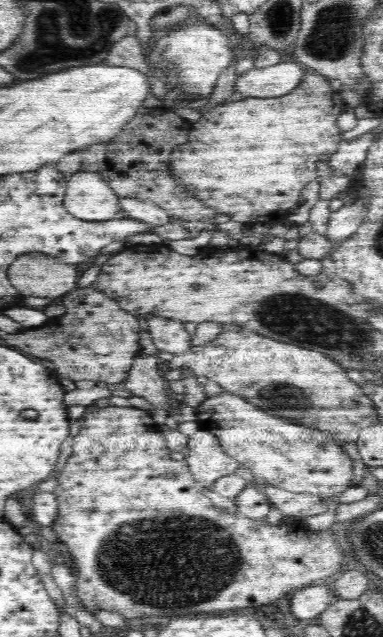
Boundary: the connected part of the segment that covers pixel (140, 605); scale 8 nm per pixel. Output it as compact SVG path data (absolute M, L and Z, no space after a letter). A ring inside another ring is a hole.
M108 406L96 412L90 412L84 416L84 424L78 436L72 440L72 456L64 464L62 472L55 477L58 486L53 491L56 495L56 511L58 516L54 520L51 529L56 533L57 541L64 543L74 562L76 594L88 613L94 614L96 610L106 610L118 613L122 618L137 619L152 617L154 621L163 621L154 616L188 616L188 614L208 614L208 612L226 612L226 610L238 610L238 608L250 608L250 606L262 606L270 604L278 598L289 596L296 589L308 586L311 582L334 577L342 572L342 566L349 559L349 549L344 554L339 540L330 530L320 531L314 539L307 538L307 530L299 524L289 524L282 521L278 525L270 525L268 521L256 521L244 517L239 513L228 515L222 512L203 494L203 488L192 475L186 461L177 461L170 457L166 439L160 434L158 424L152 419L150 412L135 407ZM175 473L174 478L167 478L164 474Z

